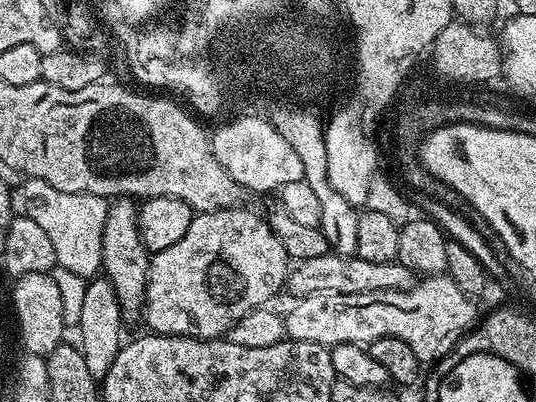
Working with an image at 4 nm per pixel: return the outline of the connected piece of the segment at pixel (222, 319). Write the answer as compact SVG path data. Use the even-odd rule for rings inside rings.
M246 207L197 213L180 242L151 255L144 305L144 317L151 333L216 340L225 337L231 325L241 320L244 314L269 305L270 299L278 291L283 291L288 275L288 257L284 246L280 246L280 238L276 238L270 229L269 219L265 215L257 216Z

